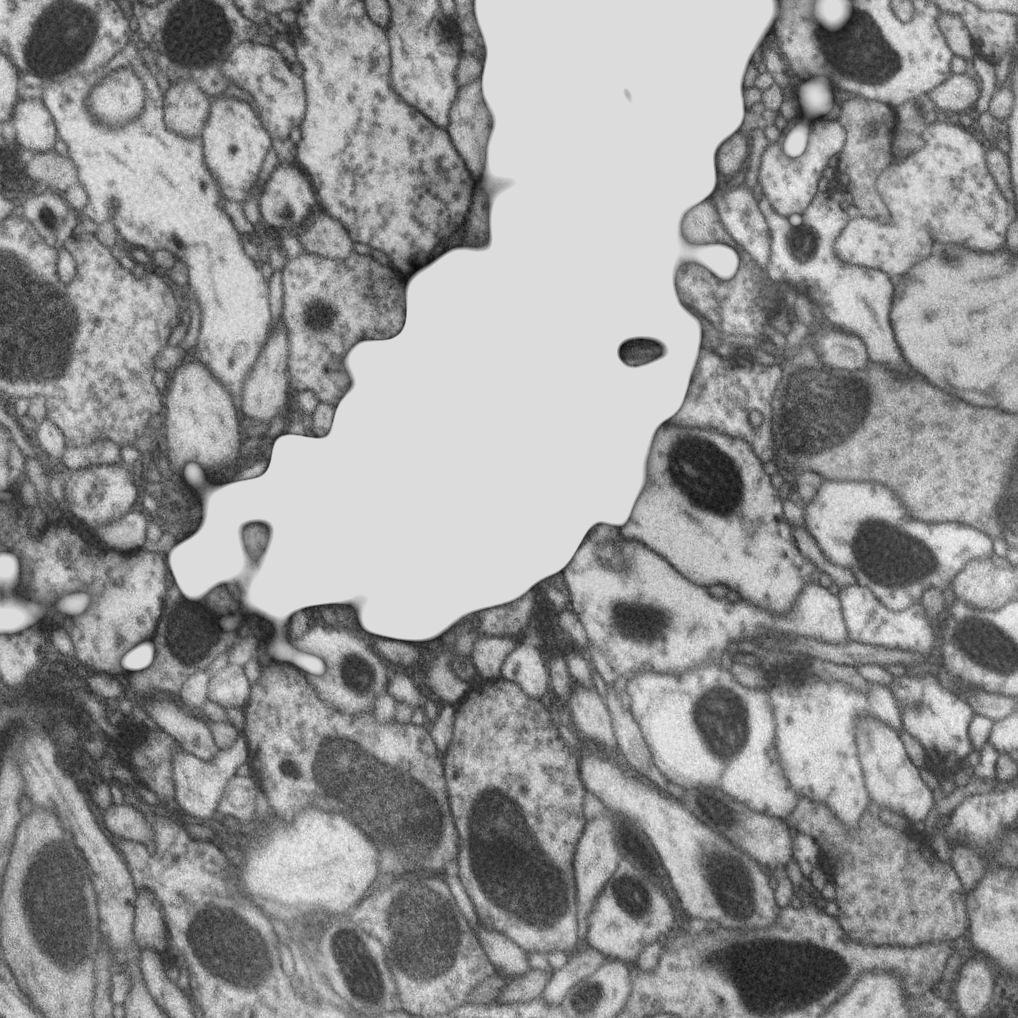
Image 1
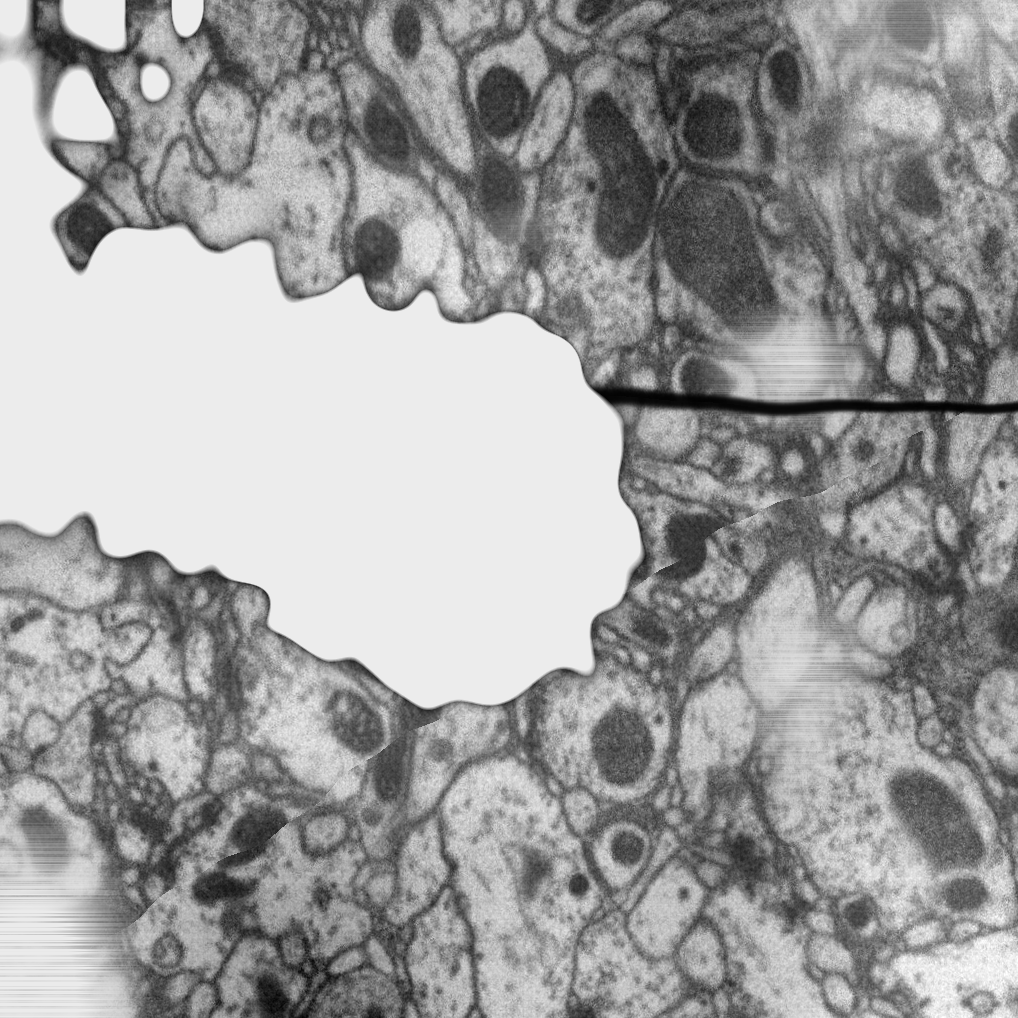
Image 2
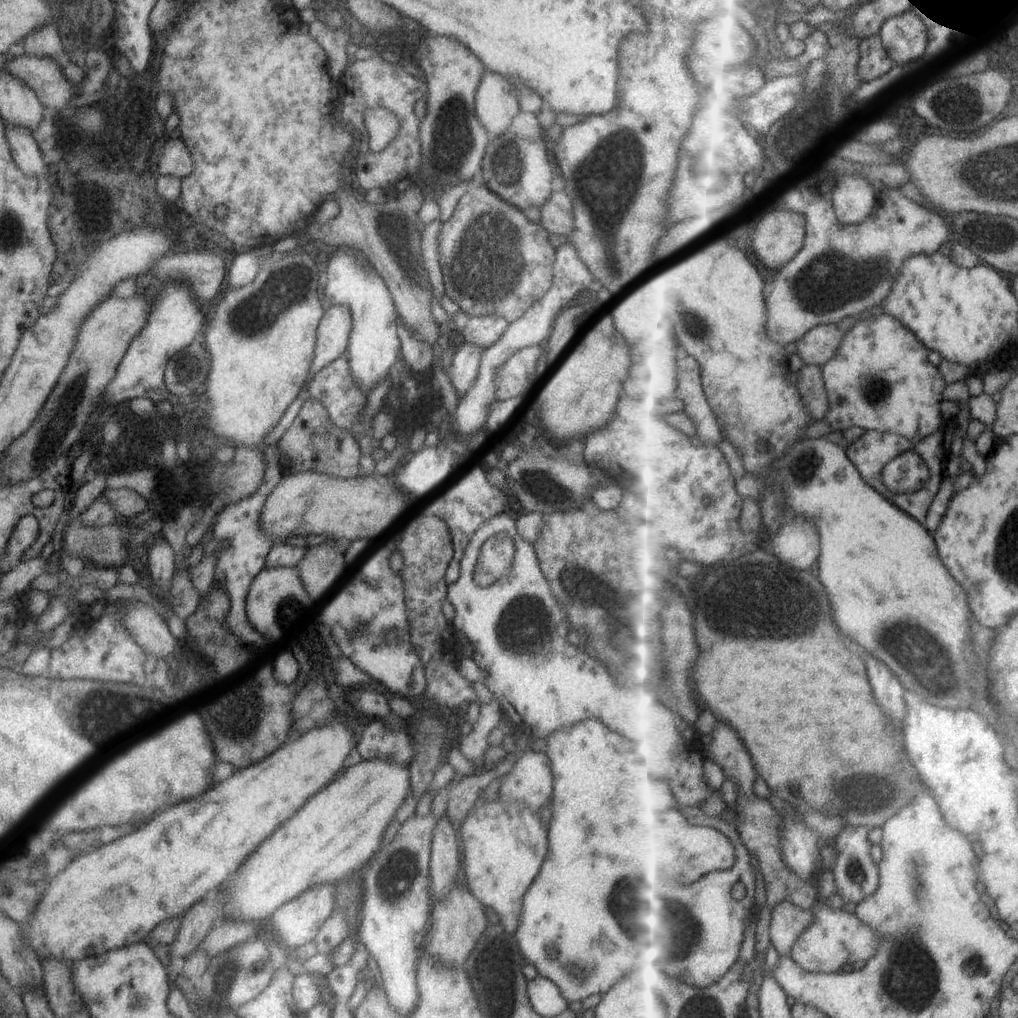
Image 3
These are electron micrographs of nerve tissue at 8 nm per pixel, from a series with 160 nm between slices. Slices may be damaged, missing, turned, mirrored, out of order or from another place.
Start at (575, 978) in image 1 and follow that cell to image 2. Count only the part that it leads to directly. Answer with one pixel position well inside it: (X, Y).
(645, 16)

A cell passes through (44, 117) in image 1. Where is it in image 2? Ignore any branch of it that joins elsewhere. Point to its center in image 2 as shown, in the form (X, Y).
(839, 997)

